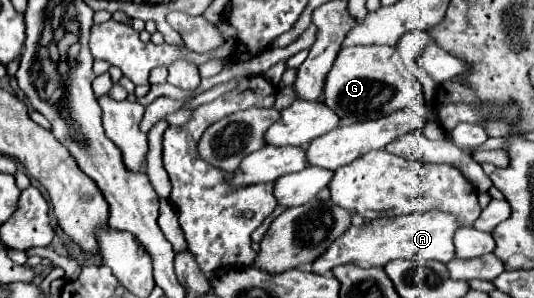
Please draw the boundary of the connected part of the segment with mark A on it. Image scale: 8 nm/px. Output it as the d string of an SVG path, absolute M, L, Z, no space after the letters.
M416 212L410 216L372 220L362 226L350 226L330 248L312 262L312 272L326 274L340 264L356 264L360 268L384 268L392 260L438 260L450 262L454 258L452 236L458 230L454 216L446 212Z

